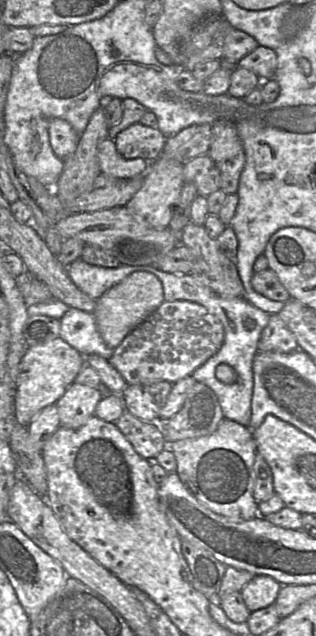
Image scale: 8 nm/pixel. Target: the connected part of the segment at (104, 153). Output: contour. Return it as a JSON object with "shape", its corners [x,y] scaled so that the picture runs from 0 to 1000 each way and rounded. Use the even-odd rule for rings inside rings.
{"shape":[[[348,215],[329,219],[307,236],[320,274],[402,281],[453,274],[475,255],[449,248],[396,250],[370,237],[364,222]]]}

